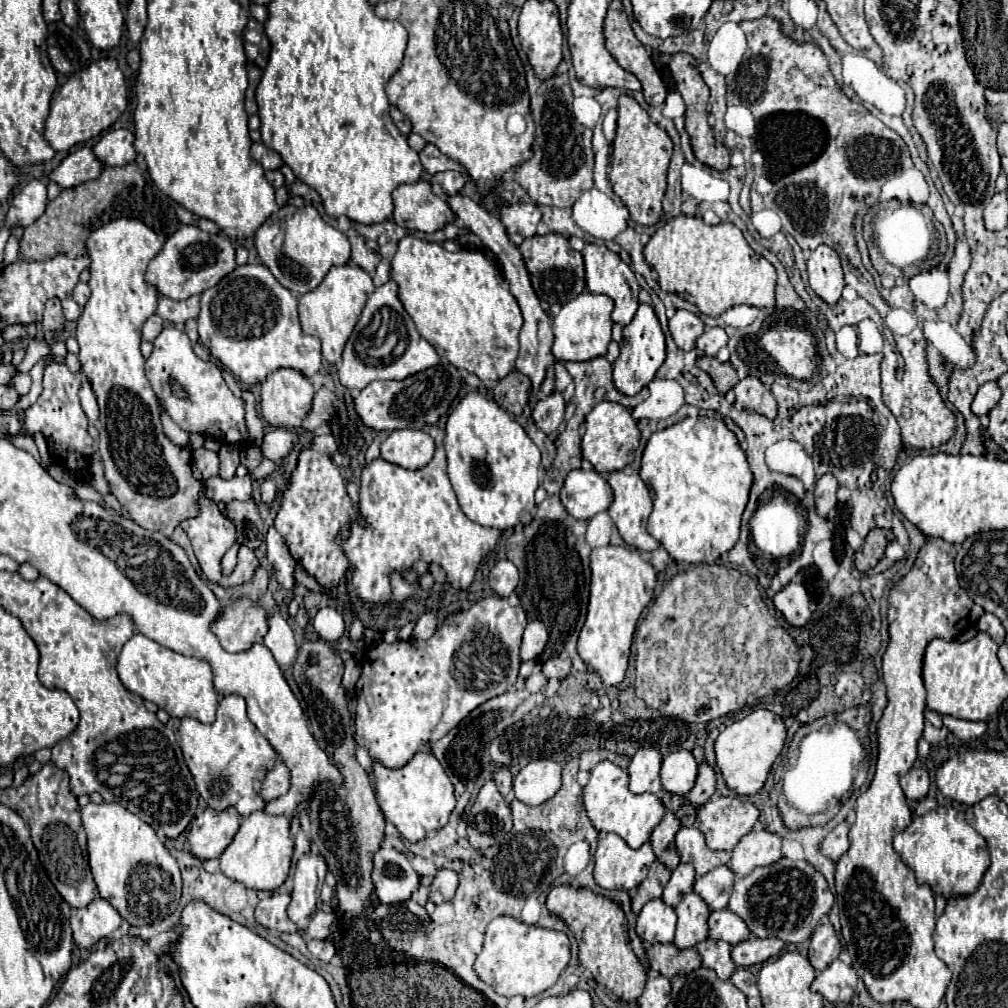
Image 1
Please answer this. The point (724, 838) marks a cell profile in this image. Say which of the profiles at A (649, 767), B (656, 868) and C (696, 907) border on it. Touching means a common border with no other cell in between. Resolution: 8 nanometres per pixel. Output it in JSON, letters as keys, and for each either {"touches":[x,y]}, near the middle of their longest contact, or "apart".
{"A":"apart","B":"apart","C":"apart"}

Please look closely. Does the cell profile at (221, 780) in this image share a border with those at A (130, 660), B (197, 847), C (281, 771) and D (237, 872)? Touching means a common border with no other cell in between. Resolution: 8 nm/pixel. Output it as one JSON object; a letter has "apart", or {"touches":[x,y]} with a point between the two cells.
{"A":{"touches":[204,722]},"B":{"touches":[225,809]},"C":{"touches":[263,781]},"D":{"touches":[251,813]}}

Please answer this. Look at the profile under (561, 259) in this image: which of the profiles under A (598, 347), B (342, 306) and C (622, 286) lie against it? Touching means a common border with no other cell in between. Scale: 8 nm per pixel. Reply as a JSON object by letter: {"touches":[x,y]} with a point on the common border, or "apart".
{"A":{"touches":[573,297]},"B":"apart","C":{"touches":[584,271]}}

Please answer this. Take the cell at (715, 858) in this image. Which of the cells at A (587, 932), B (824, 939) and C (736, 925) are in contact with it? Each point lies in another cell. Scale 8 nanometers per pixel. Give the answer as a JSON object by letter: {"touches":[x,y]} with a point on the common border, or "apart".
{"A":"apart","B":"apart","C":"apart"}

